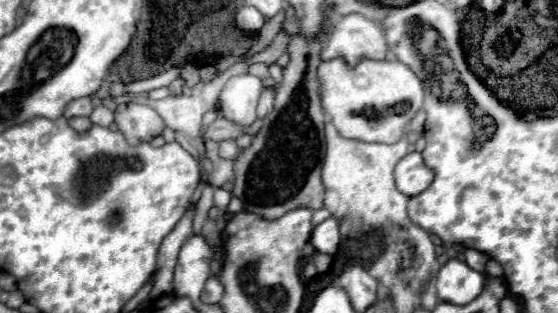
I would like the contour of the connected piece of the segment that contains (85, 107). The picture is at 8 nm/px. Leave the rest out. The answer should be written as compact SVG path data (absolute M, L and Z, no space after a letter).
M79 98L73 100L67 110L65 110L65 118L73 118L73 116L89 116L93 112L93 104L91 98Z

